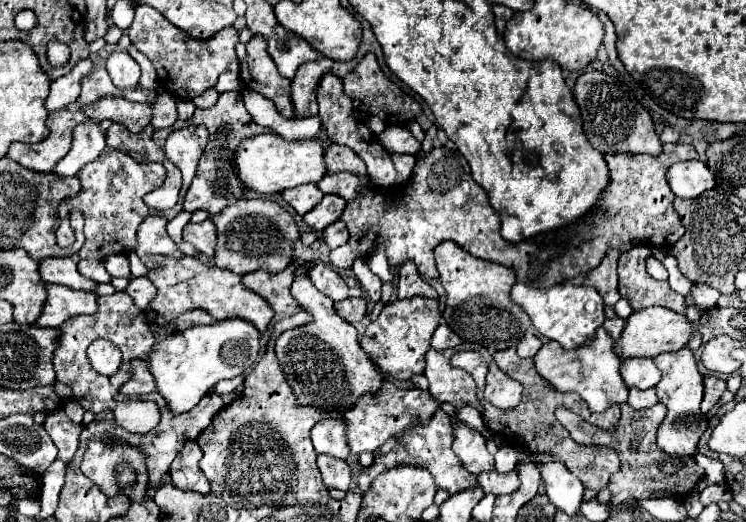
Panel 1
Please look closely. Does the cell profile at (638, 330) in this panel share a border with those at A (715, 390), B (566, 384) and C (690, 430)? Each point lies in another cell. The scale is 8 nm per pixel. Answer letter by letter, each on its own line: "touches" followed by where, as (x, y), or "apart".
A: apart
B: touches (615, 352)
C: touches (670, 351)

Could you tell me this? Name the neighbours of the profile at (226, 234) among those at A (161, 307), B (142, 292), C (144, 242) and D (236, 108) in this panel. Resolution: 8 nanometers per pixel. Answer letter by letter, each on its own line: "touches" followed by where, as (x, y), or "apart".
A: touches (228, 270)
B: apart
C: apart
D: touches (224, 208)

